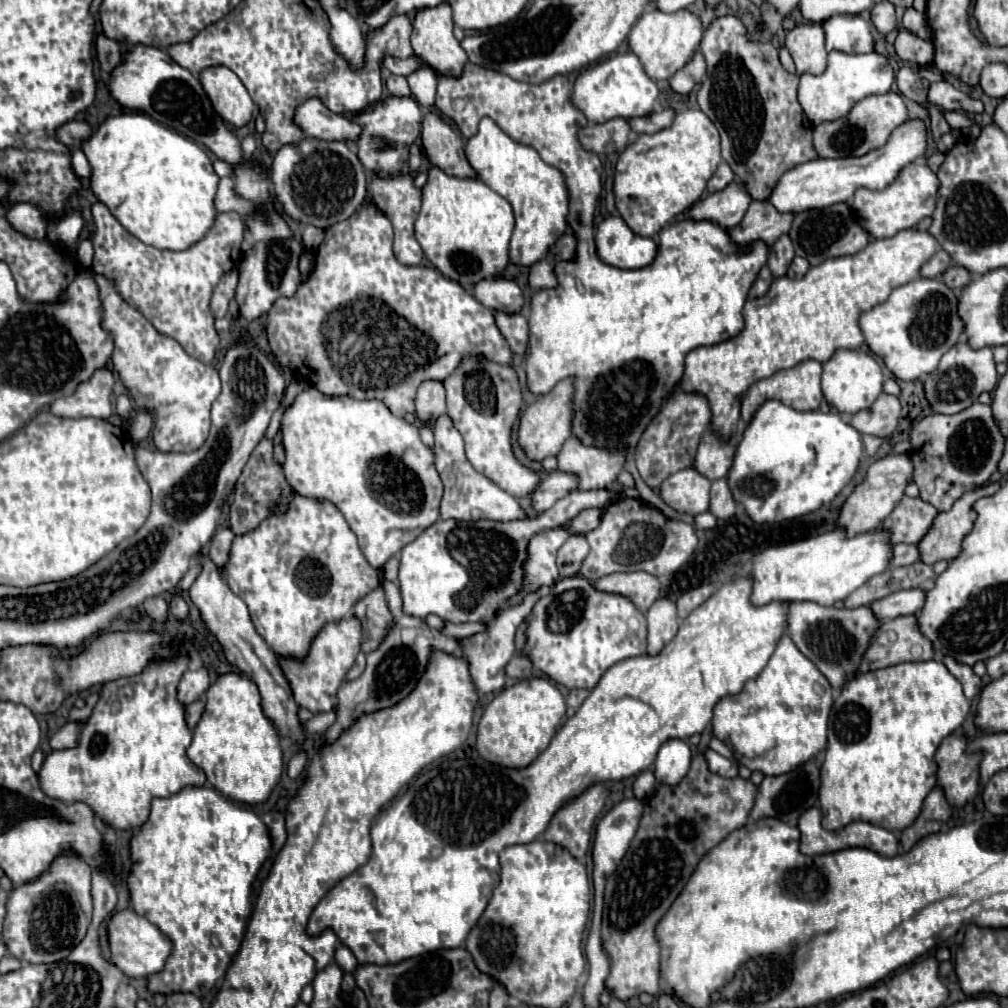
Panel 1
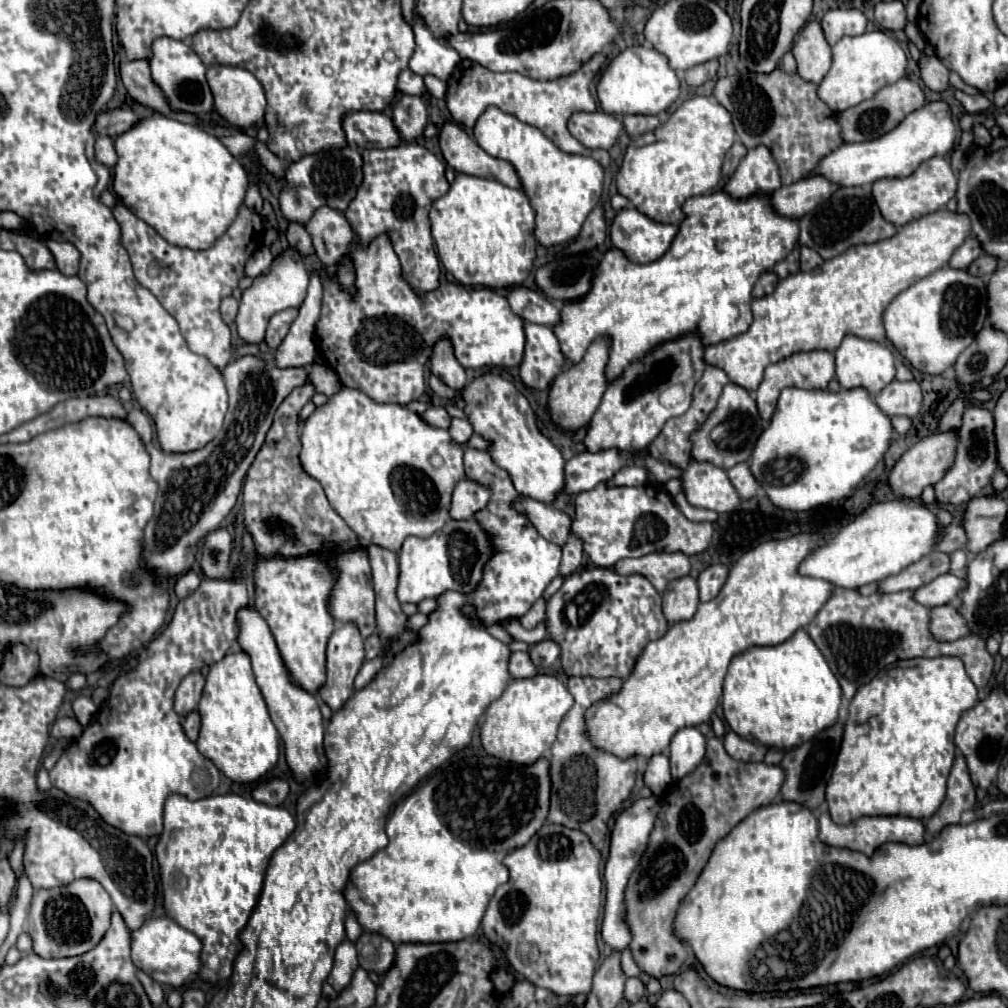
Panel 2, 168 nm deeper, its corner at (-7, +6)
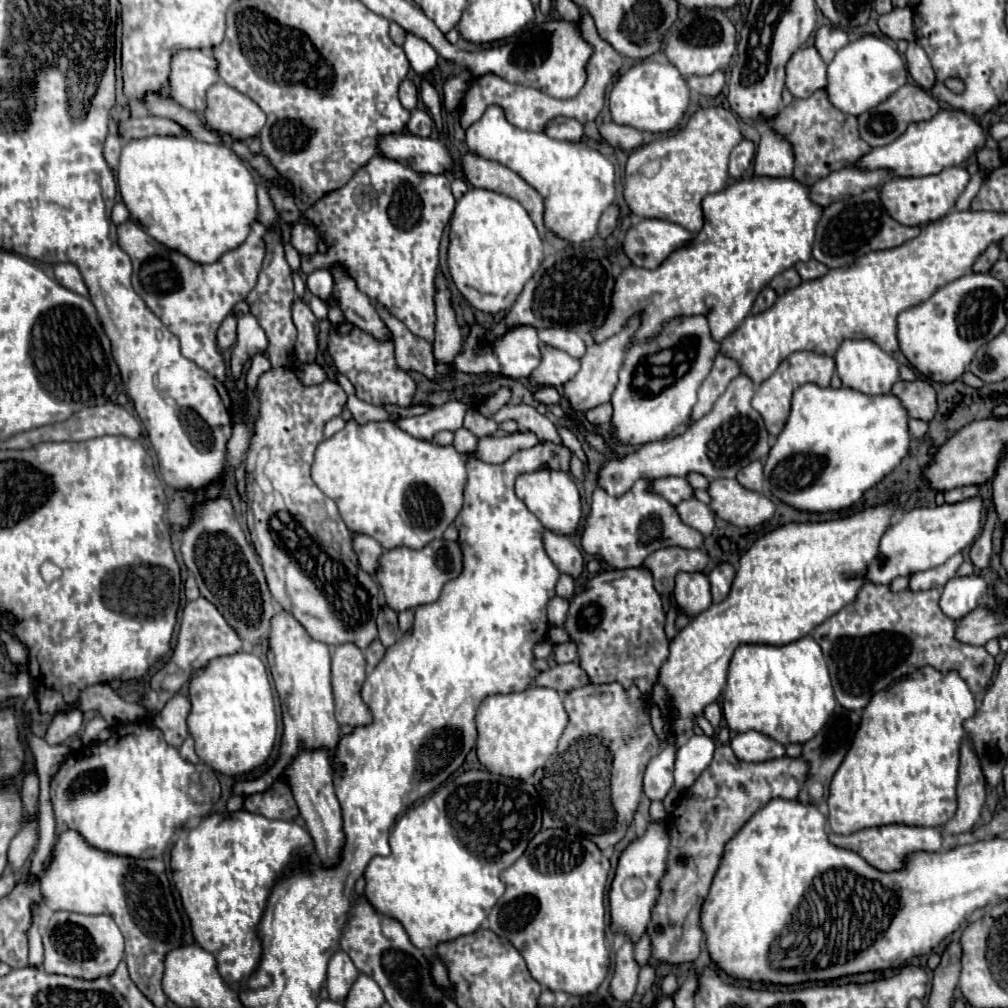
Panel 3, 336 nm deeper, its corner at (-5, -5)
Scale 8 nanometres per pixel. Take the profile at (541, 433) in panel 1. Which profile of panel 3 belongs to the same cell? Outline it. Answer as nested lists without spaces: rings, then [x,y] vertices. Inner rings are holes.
[[[631,318],[629,324],[615,336],[607,338],[605,342],[601,344],[591,344],[587,346],[587,352],[585,356],[581,358],[581,370],[563,386],[563,396],[569,400],[569,408],[579,414],[579,412],[587,412],[595,406],[601,406],[601,404],[607,404],[609,398],[611,398],[611,392],[617,384],[617,372],[623,364],[623,356],[625,356],[625,346],[629,342],[629,338],[635,334],[639,326],[639,320],[637,318]]]

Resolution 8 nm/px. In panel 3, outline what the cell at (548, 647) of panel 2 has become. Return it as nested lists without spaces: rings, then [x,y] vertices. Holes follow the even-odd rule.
[[[565,642],[565,644],[559,644],[555,646],[555,652],[553,652],[553,660],[557,664],[567,664],[567,662],[573,662],[577,658],[577,650],[573,648],[573,644]]]

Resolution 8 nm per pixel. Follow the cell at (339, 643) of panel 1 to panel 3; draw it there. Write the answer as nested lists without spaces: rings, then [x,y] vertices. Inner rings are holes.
[[[347,642],[335,648],[333,658],[333,698],[335,698],[335,718],[339,724],[363,726],[371,722],[369,708],[361,700],[361,684],[365,680],[365,658],[361,650]]]

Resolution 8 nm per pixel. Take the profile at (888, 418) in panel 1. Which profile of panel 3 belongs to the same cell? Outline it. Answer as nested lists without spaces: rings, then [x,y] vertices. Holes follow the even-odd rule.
[[[899,380],[893,386],[891,394],[901,400],[901,404],[907,410],[909,418],[917,418],[917,420],[929,422],[933,418],[935,410],[937,410],[935,390],[923,380],[915,380],[915,382]]]

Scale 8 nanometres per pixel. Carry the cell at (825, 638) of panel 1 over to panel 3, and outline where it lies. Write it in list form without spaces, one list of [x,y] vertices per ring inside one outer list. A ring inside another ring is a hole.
[[[865,584],[859,590],[855,602],[847,604],[845,608],[841,608],[837,614],[827,618],[823,624],[819,624],[813,630],[811,636],[821,646],[821,652],[827,660],[835,698],[845,710],[855,710],[855,712],[863,710],[865,704],[873,698],[873,694],[887,688],[901,676],[907,676],[913,670],[923,668],[923,666],[933,666],[941,672],[949,672],[949,670],[959,672],[959,676],[967,682],[967,686],[973,694],[979,694],[981,690],[985,690],[989,686],[993,670],[995,670],[993,656],[989,656],[983,646],[969,646],[969,644],[961,644],[961,642],[953,640],[955,620],[947,618],[941,612],[939,596],[941,596],[941,592],[937,588],[933,588],[929,592],[901,590],[901,592],[893,594],[893,592],[889,592],[889,586]]]

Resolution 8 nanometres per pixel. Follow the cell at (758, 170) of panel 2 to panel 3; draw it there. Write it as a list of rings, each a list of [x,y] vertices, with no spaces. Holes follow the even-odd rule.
[[[761,128],[761,142],[753,158],[753,174],[773,178],[787,178],[793,174],[791,144],[775,132],[769,132],[769,128]]]

